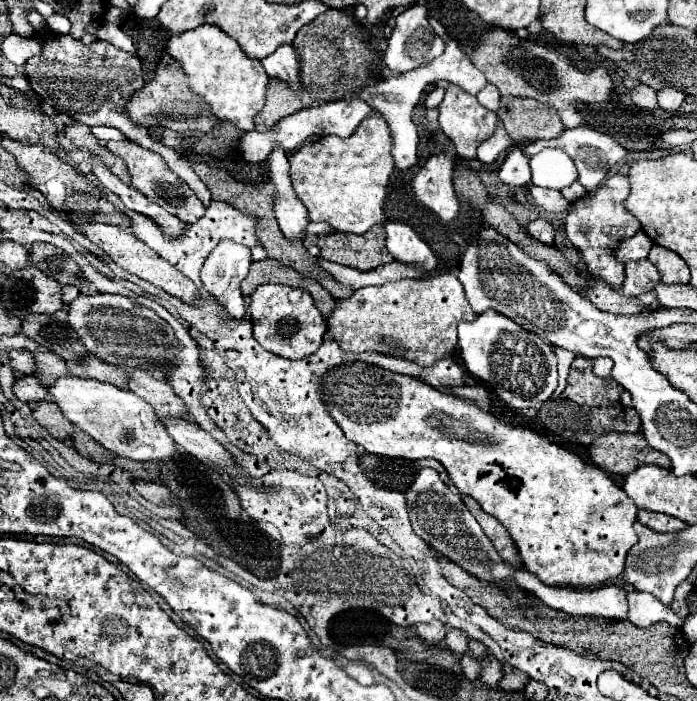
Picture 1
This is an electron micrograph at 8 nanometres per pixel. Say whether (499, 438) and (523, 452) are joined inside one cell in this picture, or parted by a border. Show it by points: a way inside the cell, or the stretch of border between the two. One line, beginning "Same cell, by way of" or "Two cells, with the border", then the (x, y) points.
Same cell, by way of (511, 438)

